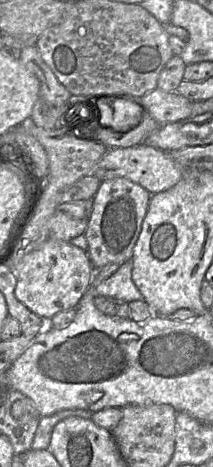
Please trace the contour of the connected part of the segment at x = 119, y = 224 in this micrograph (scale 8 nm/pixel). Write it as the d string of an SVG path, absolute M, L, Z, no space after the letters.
M127 178L102 181L96 195L93 197L93 209L84 233L88 242L87 254L94 268L101 268L111 263L122 265L132 259L133 248L141 232L151 196L152 194L145 188Z

